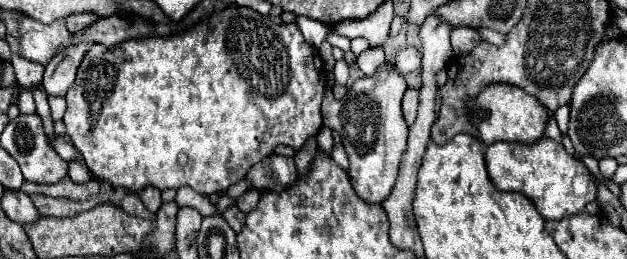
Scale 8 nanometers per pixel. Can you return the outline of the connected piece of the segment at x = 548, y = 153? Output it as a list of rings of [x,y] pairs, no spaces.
[[[543,136],[533,144],[495,142],[485,148],[487,172],[499,190],[521,192],[533,200],[545,220],[561,220],[579,214],[595,200],[597,188],[587,168],[569,156],[563,144]]]

